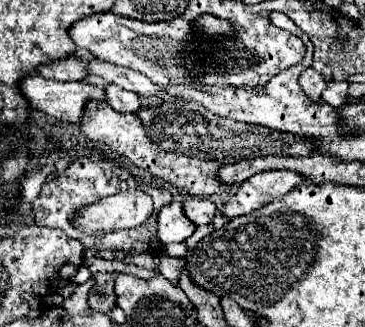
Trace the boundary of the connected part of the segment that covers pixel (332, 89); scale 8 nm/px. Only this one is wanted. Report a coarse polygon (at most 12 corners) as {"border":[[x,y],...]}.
{"border":[[334,81],[322,99],[334,109],[344,107],[348,99],[348,81]]}

